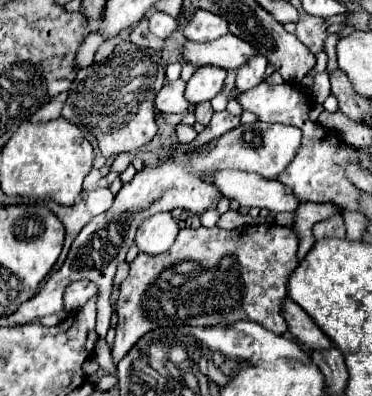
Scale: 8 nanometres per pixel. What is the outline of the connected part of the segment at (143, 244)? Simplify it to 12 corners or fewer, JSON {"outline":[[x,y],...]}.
{"outline":[[171,213],[139,225],[135,243],[149,255],[173,245],[179,227]]}

